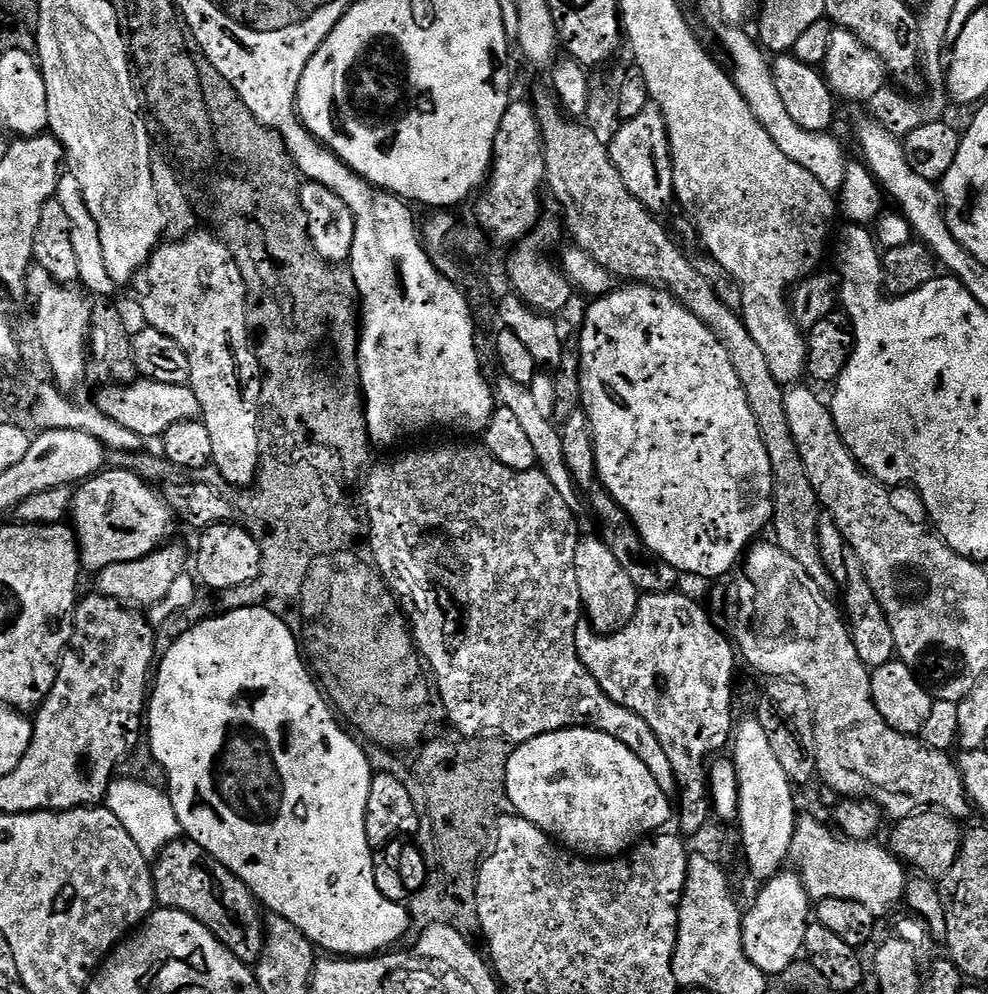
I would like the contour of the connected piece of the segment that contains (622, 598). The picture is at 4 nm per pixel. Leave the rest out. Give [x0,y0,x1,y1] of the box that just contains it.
[574,535,642,634]

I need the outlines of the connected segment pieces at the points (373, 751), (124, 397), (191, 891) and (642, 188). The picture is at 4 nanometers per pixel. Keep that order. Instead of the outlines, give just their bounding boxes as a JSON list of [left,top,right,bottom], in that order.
[[332,703,513,938],[94,378,200,438],[152,838,266,966],[608,110,674,214]]

